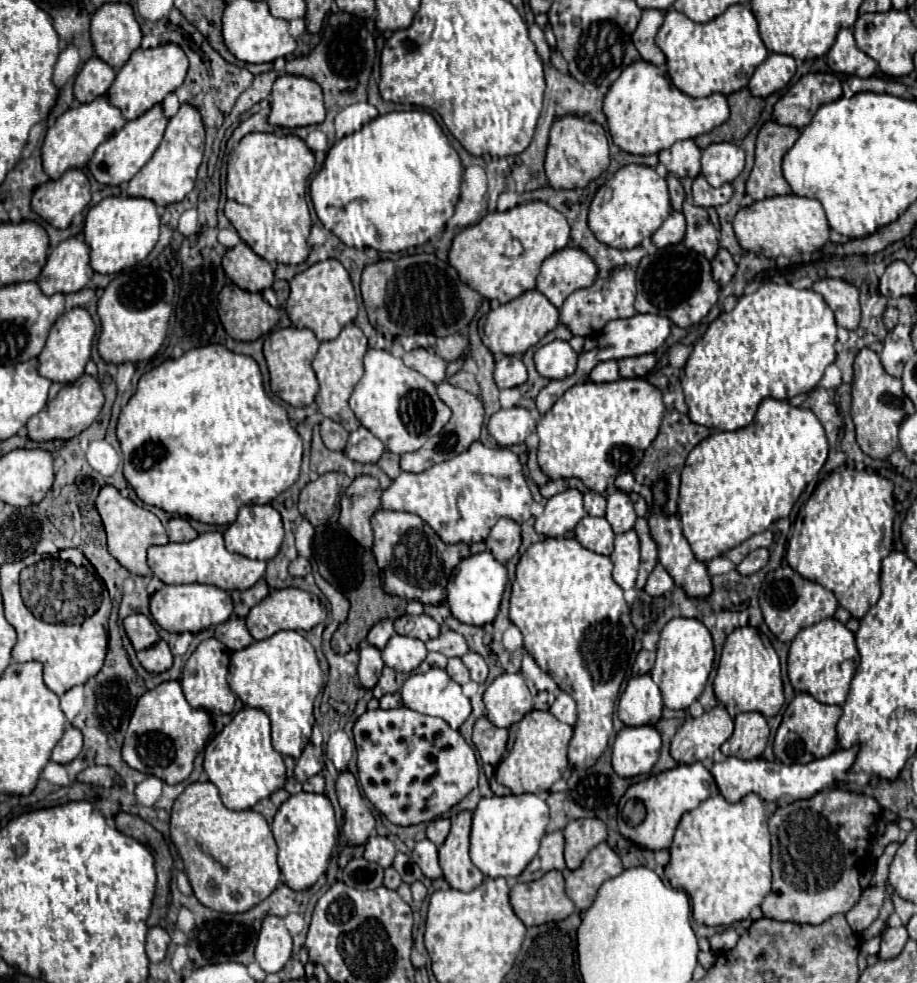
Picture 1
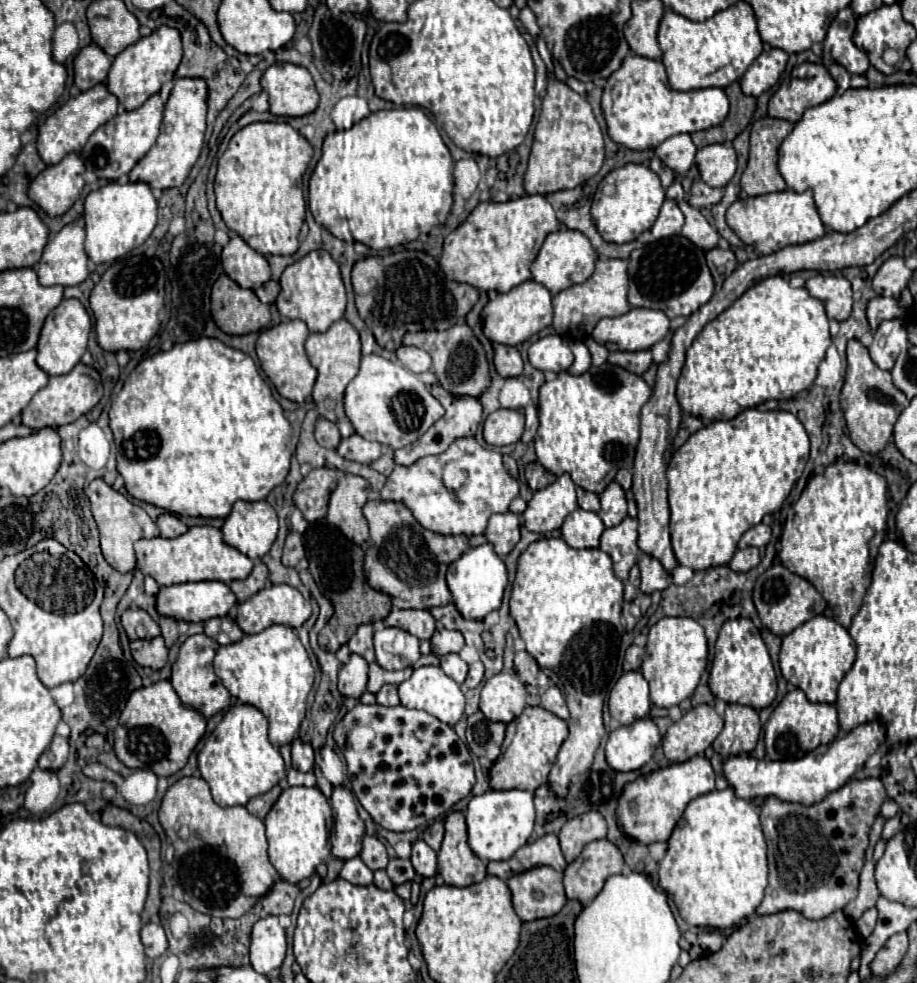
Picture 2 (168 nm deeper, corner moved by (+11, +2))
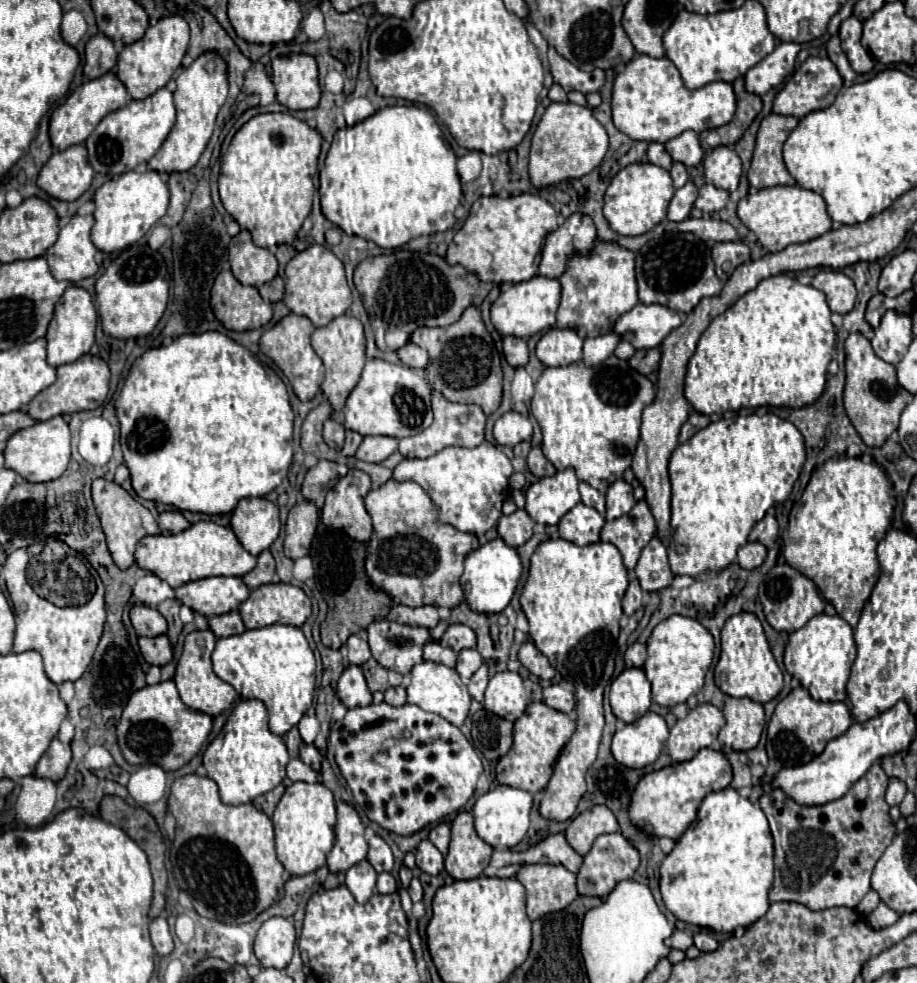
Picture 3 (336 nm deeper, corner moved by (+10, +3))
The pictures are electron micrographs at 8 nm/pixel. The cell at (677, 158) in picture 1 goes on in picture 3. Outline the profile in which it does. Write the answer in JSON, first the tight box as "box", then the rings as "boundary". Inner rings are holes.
{"box":[665,130,703,168],"boundary":[[[687,130],[687,132],[679,134],[677,138],[671,138],[669,142],[665,142],[665,148],[671,154],[673,162],[681,162],[687,168],[697,166],[703,158],[703,148],[699,144],[699,134],[693,132],[693,130]]]}

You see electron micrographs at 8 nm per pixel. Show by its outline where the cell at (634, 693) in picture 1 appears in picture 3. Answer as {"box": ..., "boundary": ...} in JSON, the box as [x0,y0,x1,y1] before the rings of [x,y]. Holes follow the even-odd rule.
{"box":[609,668,651,722],"boundary":[[[627,668],[613,680],[609,700],[619,720],[635,722],[651,706],[651,682],[641,668]]]}

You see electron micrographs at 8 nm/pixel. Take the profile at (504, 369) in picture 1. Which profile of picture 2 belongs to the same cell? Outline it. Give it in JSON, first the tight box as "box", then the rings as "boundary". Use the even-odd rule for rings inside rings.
{"box":[494,345,524,377],"boundary":[[[496,345],[496,355],[494,355],[494,367],[502,377],[518,377],[522,375],[524,363],[516,347],[508,345]]]}

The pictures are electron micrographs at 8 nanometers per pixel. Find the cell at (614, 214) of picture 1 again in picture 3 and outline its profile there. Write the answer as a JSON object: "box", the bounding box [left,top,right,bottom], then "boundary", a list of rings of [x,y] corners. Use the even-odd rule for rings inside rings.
{"box":[603,164,675,236],"boundary":[[[629,164],[623,170],[619,170],[607,192],[605,192],[605,204],[603,214],[611,226],[621,236],[639,236],[655,228],[667,214],[667,204],[673,196],[675,188],[671,182],[671,176],[667,170],[655,166],[655,164]]]}

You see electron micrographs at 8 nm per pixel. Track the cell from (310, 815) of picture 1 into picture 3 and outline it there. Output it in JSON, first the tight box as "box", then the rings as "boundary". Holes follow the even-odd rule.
{"box":[271,782,335,876],"boundary":[[[295,782],[285,790],[271,820],[275,826],[277,858],[291,876],[305,876],[325,864],[335,842],[335,800],[331,790],[321,782]]]}

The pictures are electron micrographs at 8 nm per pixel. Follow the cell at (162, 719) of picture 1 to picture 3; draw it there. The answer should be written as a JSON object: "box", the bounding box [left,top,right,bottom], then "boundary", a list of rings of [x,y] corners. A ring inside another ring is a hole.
{"box":[117,680,211,772],"boundary":[[[167,680],[133,692],[117,724],[117,742],[129,764],[157,764],[165,772],[171,772],[199,754],[209,732],[211,716],[187,708],[177,694],[175,682]]]}

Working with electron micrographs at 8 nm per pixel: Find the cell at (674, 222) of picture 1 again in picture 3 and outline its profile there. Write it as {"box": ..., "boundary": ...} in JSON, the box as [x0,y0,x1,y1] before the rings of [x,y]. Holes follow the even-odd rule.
{"box":[667,182,697,222],"boundary":[[[687,182],[683,188],[679,188],[667,208],[667,220],[671,222],[683,222],[689,218],[689,212],[693,208],[693,202],[695,202],[695,196],[697,196],[697,186]]]}

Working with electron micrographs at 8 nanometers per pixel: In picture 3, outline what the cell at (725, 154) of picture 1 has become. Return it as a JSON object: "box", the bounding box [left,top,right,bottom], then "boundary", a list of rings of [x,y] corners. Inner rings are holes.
{"box":[703,146,741,192],"boundary":[[[729,146],[713,148],[703,160],[703,170],[705,170],[705,182],[713,184],[715,188],[733,192],[739,186],[741,160],[737,152],[731,150]]]}

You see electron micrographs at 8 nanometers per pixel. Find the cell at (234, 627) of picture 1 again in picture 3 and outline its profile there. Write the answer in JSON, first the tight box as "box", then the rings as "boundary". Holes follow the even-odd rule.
{"box":[207,610,245,638],"boundary":[[[237,610],[221,614],[221,616],[209,616],[207,620],[209,620],[209,630],[217,638],[227,638],[227,636],[235,636],[235,634],[243,634],[245,632],[243,620],[241,620]]]}

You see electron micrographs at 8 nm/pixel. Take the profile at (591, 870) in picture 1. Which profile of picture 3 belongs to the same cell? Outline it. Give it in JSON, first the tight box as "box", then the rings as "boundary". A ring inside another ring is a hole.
{"box":[577,832,639,898],"boundary":[[[617,832],[615,834],[603,834],[595,840],[589,854],[583,856],[581,870],[577,872],[577,890],[581,896],[605,898],[607,892],[611,892],[611,888],[619,880],[631,878],[635,874],[637,866],[639,866],[639,854],[621,834],[617,834]]]}

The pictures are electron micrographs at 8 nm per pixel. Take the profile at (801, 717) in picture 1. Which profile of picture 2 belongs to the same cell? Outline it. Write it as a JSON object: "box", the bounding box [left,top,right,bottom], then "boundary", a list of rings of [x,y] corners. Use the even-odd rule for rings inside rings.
{"box":[764,689,840,761],"boundary":[[[794,689],[780,701],[780,705],[772,711],[768,723],[764,725],[766,755],[772,761],[800,759],[806,753],[814,751],[816,747],[834,741],[838,733],[840,733],[840,725],[838,725],[836,707],[830,703],[810,703],[800,689]]]}

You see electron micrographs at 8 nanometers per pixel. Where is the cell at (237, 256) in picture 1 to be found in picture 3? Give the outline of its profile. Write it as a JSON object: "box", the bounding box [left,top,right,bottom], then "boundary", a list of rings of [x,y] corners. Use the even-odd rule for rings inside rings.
{"box":[229,230,277,286],"boundary":[[[241,230],[229,244],[229,264],[233,276],[245,286],[263,286],[277,276],[277,258],[251,242],[251,234]]]}

